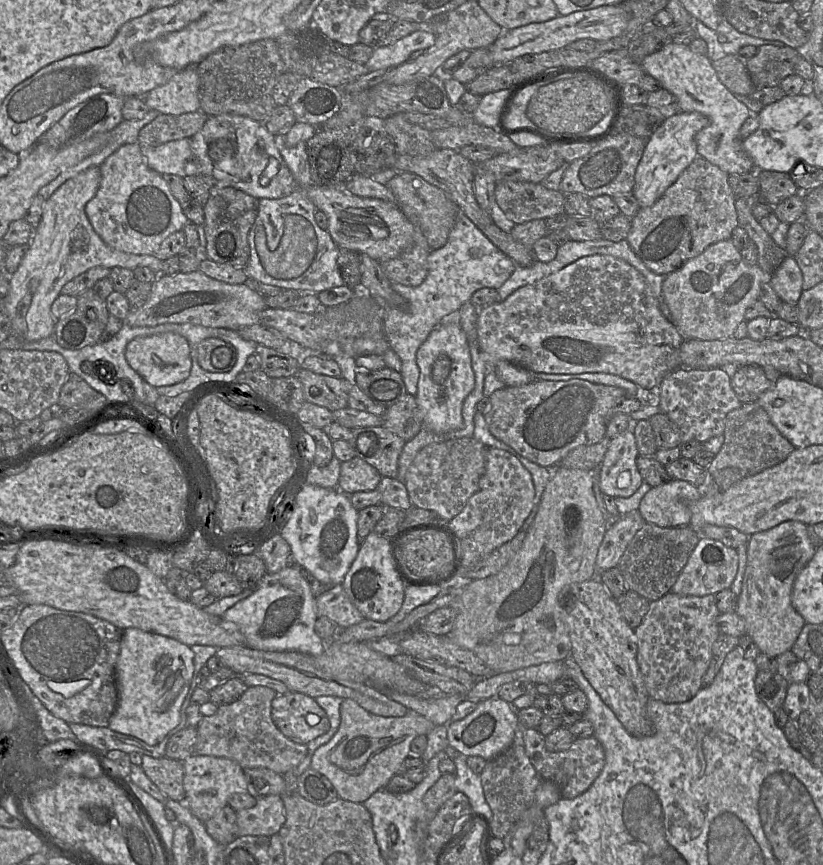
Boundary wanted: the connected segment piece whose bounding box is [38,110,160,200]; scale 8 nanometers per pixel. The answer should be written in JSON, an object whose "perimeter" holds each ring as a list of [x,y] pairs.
{"perimeter":[[[149,110],[142,119],[123,119],[122,122],[109,132],[109,140],[99,152],[88,156],[78,164],[62,171],[55,179],[41,187],[38,194],[45,200],[48,199],[67,180],[75,177],[89,167],[100,167],[106,158],[116,152],[123,145],[137,143],[140,130],[147,124],[151,123],[158,115],[160,115],[159,112]]]}

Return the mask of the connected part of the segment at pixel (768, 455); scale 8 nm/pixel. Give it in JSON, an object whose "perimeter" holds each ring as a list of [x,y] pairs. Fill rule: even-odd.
{"perimeter":[[[757,402],[743,403],[739,408],[730,411],[725,418],[723,436],[723,445],[707,468],[706,482],[697,487],[701,496],[713,496],[720,492],[714,481],[714,476],[720,470],[734,467],[739,469],[742,478],[752,476],[782,463],[795,449],[793,444],[778,431],[767,412]]]}

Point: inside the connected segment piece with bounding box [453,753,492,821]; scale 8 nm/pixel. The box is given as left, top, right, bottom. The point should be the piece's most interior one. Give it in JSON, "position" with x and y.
{"position":[466,781]}

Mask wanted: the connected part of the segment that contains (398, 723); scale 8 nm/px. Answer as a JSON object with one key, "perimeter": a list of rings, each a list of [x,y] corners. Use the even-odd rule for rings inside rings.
{"perimeter":[[[351,698],[341,704],[341,723],[329,742],[317,748],[311,769],[325,775],[339,798],[363,803],[374,792],[384,788],[397,774],[403,773],[404,760],[411,752],[411,743],[419,735],[427,735],[436,725],[414,710],[402,717],[373,714]]]}

